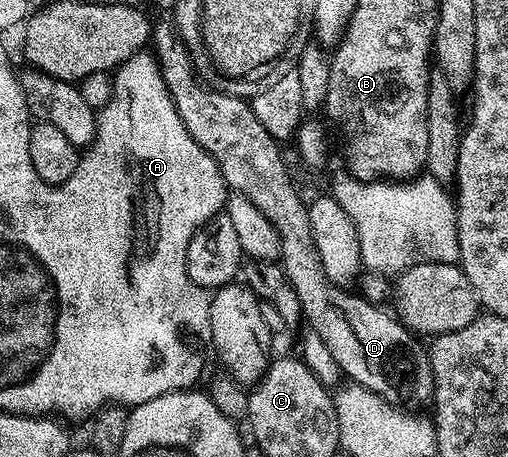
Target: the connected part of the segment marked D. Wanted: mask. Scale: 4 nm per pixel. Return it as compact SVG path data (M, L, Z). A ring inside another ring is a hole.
M153 25L150 35L151 45L158 51L158 61L160 64L160 75L162 80L168 82L168 91L178 108L178 116L186 124L186 132L194 136L194 140L208 155L215 160L218 168L224 171L224 182L235 193L246 196L256 208L272 224L280 234L280 256L279 263L288 273L290 284L298 292L298 300L302 307L302 318L305 323L312 322L311 333L320 338L323 345L328 346L328 350L334 360L337 361L338 368L342 371L345 379L351 380L355 385L366 386L370 392L383 394L387 402L393 404L408 404L413 402L420 406L432 401L432 366L426 361L425 347L416 346L417 335L409 330L403 322L394 320L388 314L380 311L381 307L370 304L363 296L351 298L347 289L338 288L328 280L326 272L320 267L320 257L318 248L312 242L310 232L309 216L306 209L305 199L300 199L296 195L296 186L288 179L288 166L284 163L284 158L280 155L281 143L270 136L262 128L262 123L258 116L254 116L251 105L242 97L226 96L223 89L207 90L198 79L192 75L191 51L186 49L183 42L178 40L175 25L168 26Z

